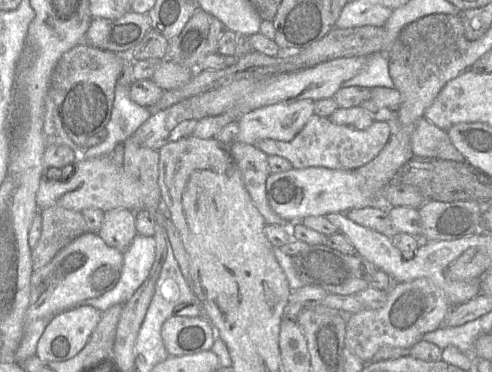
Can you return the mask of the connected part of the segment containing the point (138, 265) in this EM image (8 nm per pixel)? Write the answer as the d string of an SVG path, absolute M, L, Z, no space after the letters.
M137 234L124 252L123 266L115 286L99 297L87 299L79 304L91 305L101 312L113 305L124 304L148 277L155 252L154 236Z

